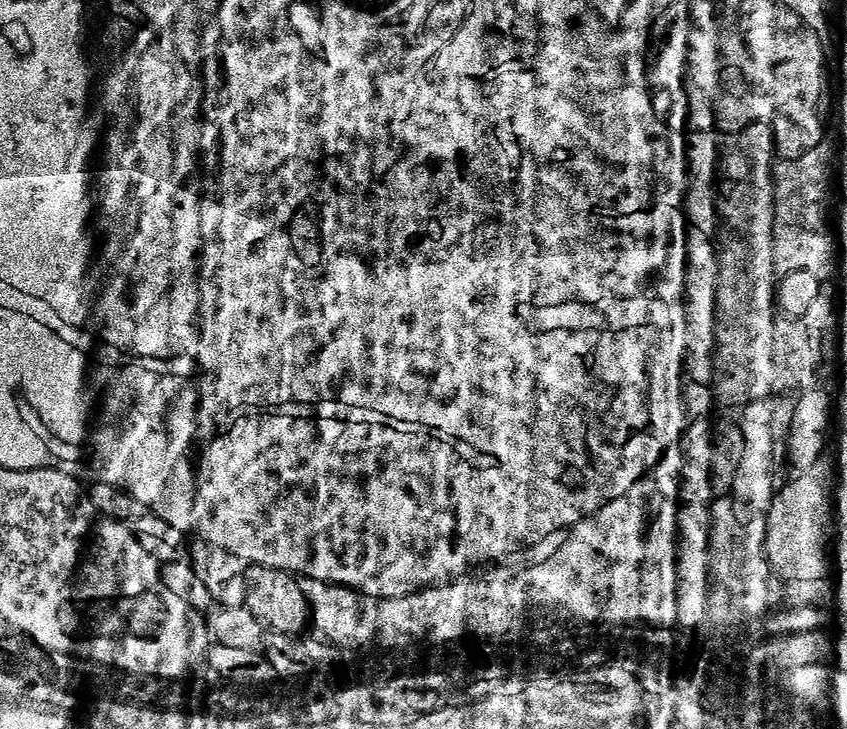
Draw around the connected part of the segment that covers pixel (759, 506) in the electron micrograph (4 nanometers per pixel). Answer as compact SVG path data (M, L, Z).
M788 394L758 398L739 409L742 458L738 458L738 466L734 470L731 495L741 505L744 503L759 514L767 513L770 502L776 497L776 491L786 483L784 468L786 469L788 427L795 409L796 401Z

